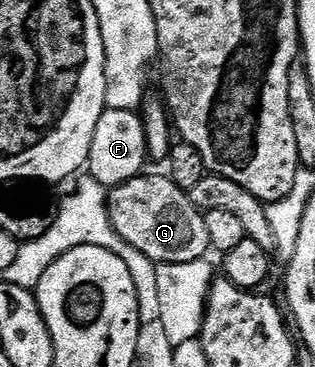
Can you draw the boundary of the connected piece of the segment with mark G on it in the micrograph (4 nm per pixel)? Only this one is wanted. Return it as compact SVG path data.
M138 175L121 185L114 185L108 190L109 195L109 218L119 231L121 238L135 251L143 251L147 259L151 259L157 265L178 265L179 263L191 263L199 261L210 252L209 240L207 239L207 223L202 210L191 203L188 192L179 187L167 175L161 177L145 177Z

